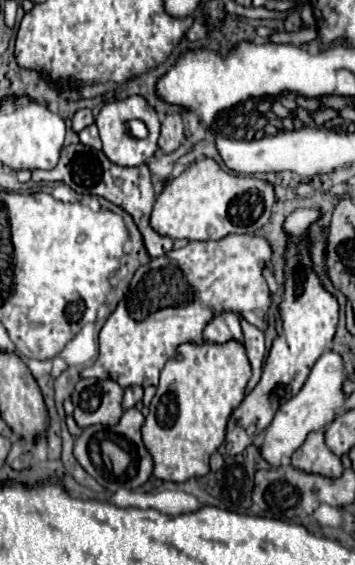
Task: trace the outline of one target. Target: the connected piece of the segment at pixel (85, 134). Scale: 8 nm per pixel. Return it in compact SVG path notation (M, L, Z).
M90 125L90 127L82 129L78 135L80 135L80 143L82 143L82 145L86 145L86 147L94 147L94 149L102 149L102 143L100 143L96 125Z

